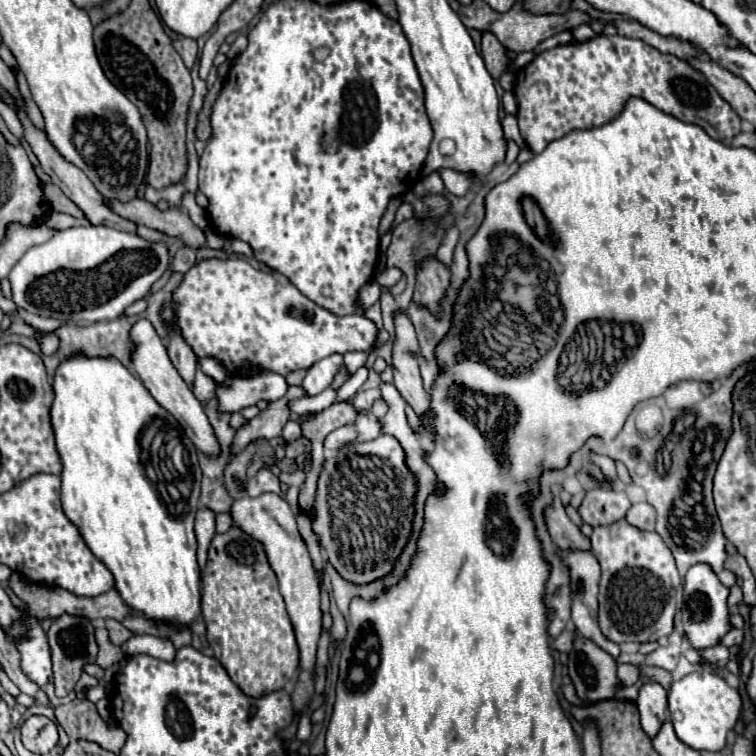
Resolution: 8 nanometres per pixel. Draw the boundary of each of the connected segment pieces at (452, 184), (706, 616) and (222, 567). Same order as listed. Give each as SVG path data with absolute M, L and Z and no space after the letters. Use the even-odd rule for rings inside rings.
M441 168L437 170L445 188L455 194L455 196L465 196L467 190L469 190L469 176L467 174L461 174L461 172L455 172L455 170L447 170L447 168Z
M695 564L685 574L683 594L681 594L681 626L679 632L683 638L695 648L697 652L703 652L707 648L713 648L721 644L721 636L733 628L731 624L731 612L729 612L729 588L721 584L719 576L709 568L709 564Z
M239 528L215 534L201 584L207 640L231 680L255 698L281 690L297 672L299 650L275 572L261 544Z

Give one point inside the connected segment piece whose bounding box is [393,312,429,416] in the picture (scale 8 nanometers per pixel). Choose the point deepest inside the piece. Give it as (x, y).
(408, 381)

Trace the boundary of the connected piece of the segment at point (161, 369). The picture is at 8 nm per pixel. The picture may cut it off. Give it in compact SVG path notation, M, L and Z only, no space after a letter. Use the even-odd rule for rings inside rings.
M139 320L133 328L131 328L131 338L135 340L135 350L133 350L133 368L139 376L139 380L145 384L145 388L151 392L151 396L157 400L157 404L161 404L161 408L165 408L171 416L175 416L175 420L181 424L183 432L189 436L189 440L193 440L195 448L205 454L205 456L219 456L221 454L221 444L213 432L213 426L201 406L201 402L195 398L191 386L185 384L185 380L179 376L179 372L175 370L175 366L171 364L169 356L167 356L167 348L163 344L163 340L155 334L151 322L147 320Z

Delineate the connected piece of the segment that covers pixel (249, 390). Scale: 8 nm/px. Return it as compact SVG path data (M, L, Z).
M265 372L255 378L229 378L227 388L217 388L219 404L227 412L239 412L245 406L257 404L257 400L277 400L287 392L285 376L277 372Z

